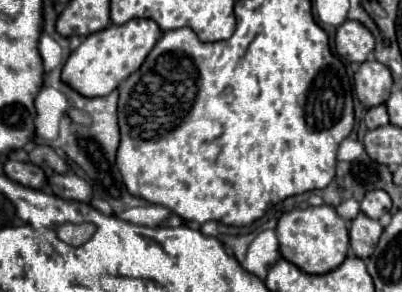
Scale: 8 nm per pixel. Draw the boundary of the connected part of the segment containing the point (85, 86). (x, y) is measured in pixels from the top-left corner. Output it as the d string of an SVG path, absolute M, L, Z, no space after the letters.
M130 20L122 26L110 24L108 28L94 32L82 40L82 44L66 60L62 68L62 80L86 98L108 96L120 86L120 82L124 82L142 66L144 58L150 54L158 38L160 28L152 20Z

